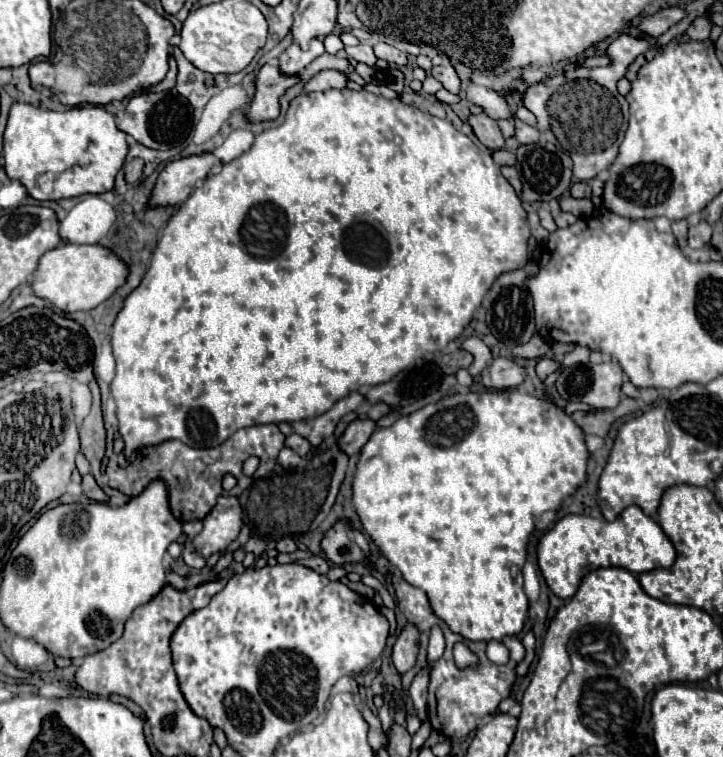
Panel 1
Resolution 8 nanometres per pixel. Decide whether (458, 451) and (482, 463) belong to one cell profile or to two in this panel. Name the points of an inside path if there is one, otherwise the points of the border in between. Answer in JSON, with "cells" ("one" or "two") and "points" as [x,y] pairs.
{"cells":"one","points":[[469,458]]}

